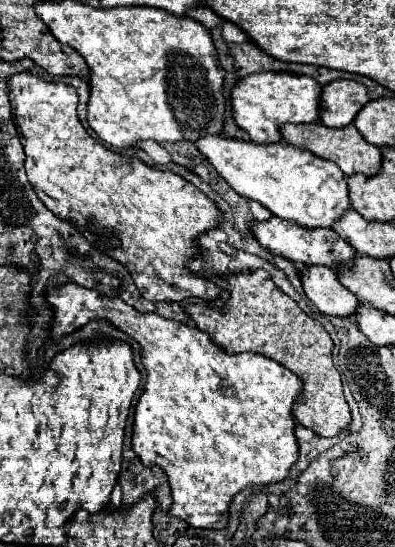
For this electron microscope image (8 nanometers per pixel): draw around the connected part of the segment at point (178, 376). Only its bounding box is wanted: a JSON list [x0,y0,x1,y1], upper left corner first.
[45,282,303,530]

